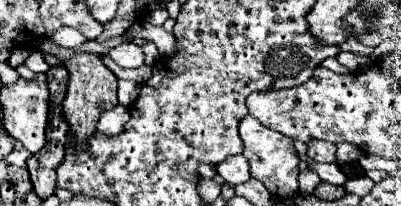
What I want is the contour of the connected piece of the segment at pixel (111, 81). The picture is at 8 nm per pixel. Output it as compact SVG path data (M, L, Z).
M79 53L61 63L65 63L65 67L69 69L69 89L63 101L63 117L69 123L69 135L75 141L73 147L85 151L89 147L89 137L95 133L101 113L107 109L113 109L119 103L117 101L117 77L113 71L109 71L103 65L101 57L95 53Z

